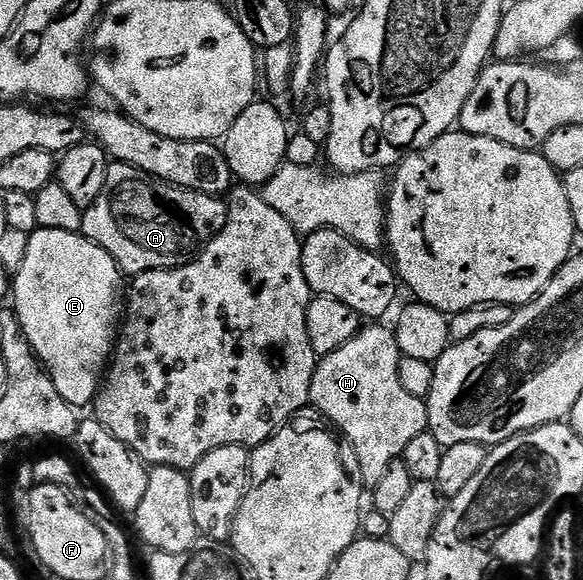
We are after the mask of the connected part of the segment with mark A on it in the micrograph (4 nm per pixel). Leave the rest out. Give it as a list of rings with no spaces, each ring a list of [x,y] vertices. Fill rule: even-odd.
[[[113,162],[99,200],[81,216],[81,233],[102,246],[117,262],[122,275],[174,270],[197,257],[227,224],[229,203],[224,197],[170,186],[126,162]]]

